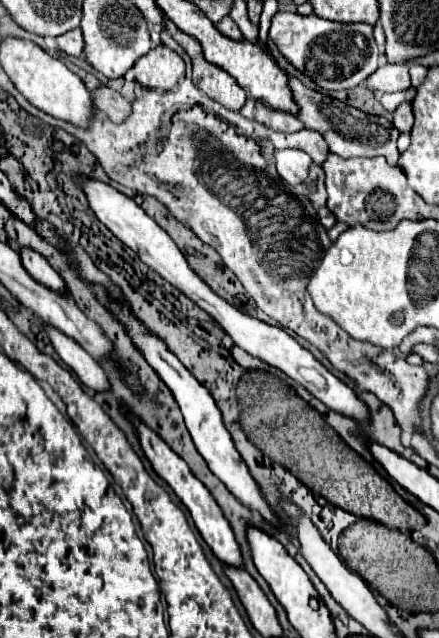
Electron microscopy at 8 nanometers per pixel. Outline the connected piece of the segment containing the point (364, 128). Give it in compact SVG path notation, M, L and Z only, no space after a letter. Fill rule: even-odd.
M287 73L287 77L289 77L289 87L293 93L293 99L295 99L295 103L299 103L297 119L303 121L307 129L321 133L323 139L327 141L327 147L331 153L335 153L339 157L377 157L377 155L383 155L387 159L387 163L397 165L399 131L393 127L391 121L387 121L385 117L367 115L367 113L357 111L355 107L349 107L343 101L337 101L321 91L309 89L297 77L293 77L289 73Z

